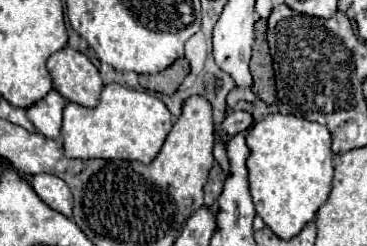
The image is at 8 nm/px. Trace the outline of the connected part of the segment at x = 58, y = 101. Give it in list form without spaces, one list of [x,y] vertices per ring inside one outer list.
[[[49,90],[47,96],[43,96],[27,108],[27,118],[43,136],[57,138],[61,130],[61,112],[65,104],[65,98],[57,90]]]

